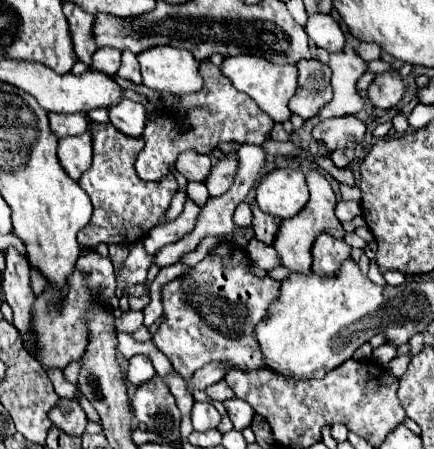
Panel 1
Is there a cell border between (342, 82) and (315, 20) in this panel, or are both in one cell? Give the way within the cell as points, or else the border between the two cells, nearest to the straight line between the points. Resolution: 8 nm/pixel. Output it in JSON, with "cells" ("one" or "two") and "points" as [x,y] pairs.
{"cells":"two","points":[[330,53],[342,52],[342,49],[345,47],[346,44],[345,32]]}

